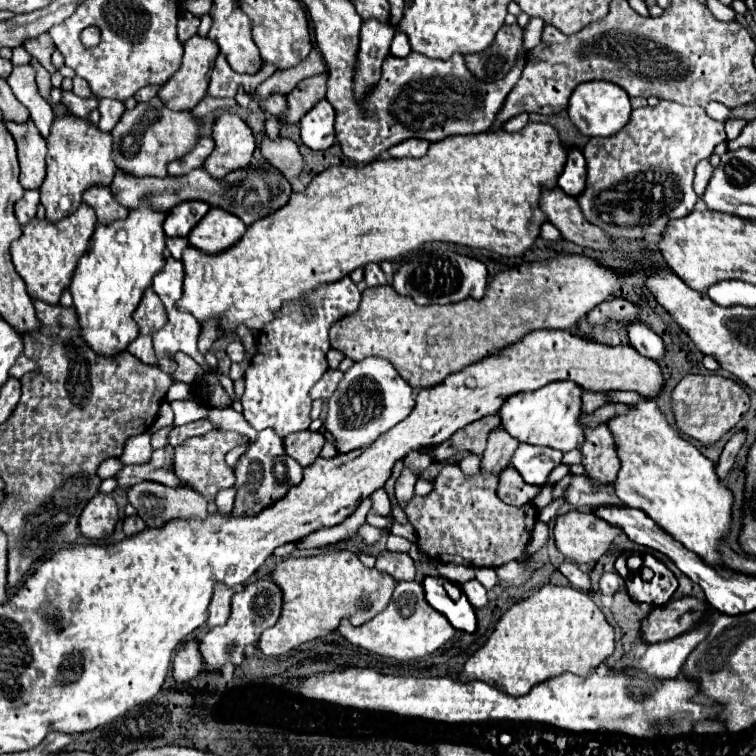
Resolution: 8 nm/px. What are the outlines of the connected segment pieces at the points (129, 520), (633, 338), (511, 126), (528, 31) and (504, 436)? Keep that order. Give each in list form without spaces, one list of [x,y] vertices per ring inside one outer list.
[[[126,516],[126,518],[124,518],[124,534],[126,534],[126,536],[132,536],[132,534],[144,530],[144,528],[146,528],[146,524],[144,524],[144,520],[140,520],[138,516]]]
[[[634,322],[632,326],[628,326],[628,338],[630,338],[632,348],[636,348],[646,358],[652,358],[652,360],[658,362],[660,358],[666,356],[664,340],[640,322]]]
[[[520,114],[520,116],[514,116],[512,120],[508,120],[502,128],[508,132],[520,132],[526,124],[528,124],[528,114]]]
[[[531,18],[524,29],[523,50],[530,51],[541,42],[545,22],[540,18]]]
[[[502,426],[494,428],[488,434],[488,446],[482,454],[482,470],[492,470],[492,472],[500,472],[504,470],[510,460],[512,460],[512,452],[518,448],[518,440],[508,436],[508,432],[504,432]]]

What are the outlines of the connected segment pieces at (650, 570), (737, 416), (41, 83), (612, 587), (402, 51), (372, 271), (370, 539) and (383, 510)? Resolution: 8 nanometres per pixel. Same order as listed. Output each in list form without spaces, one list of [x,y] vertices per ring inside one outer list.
[[[630,552],[620,554],[620,558],[616,560],[616,572],[624,578],[630,598],[634,602],[646,604],[664,604],[664,600],[670,600],[670,596],[678,588],[676,576],[650,554],[642,556],[644,564],[640,570],[628,570],[628,556]]]
[[[688,374],[672,392],[672,410],[678,430],[704,444],[714,444],[730,428],[734,428],[750,408],[750,396],[744,386],[732,378],[718,374]]]
[[[32,58],[30,65],[36,71],[36,84],[40,91],[41,96],[50,103],[50,88],[51,88],[51,75],[40,65],[40,63]]]
[[[604,572],[600,576],[600,590],[604,594],[614,594],[618,590],[618,586],[620,586],[620,576],[616,572]]]
[[[396,32],[394,34],[394,40],[392,40],[392,48],[390,48],[390,54],[392,56],[408,56],[412,52],[412,48],[410,48],[410,42],[408,42],[408,36],[404,34],[404,32]]]
[[[366,264],[364,266],[364,280],[368,286],[380,286],[380,284],[386,284],[386,278],[380,270],[378,264]]]
[[[364,524],[364,526],[358,530],[358,534],[352,536],[352,538],[360,538],[360,540],[364,540],[368,546],[372,546],[376,540],[380,540],[380,530],[374,528],[374,526],[370,526],[370,524]]]
[[[384,488],[372,492],[370,500],[372,500],[372,510],[376,514],[380,514],[380,516],[388,516],[390,514],[390,498],[388,498],[388,494],[386,494]]]

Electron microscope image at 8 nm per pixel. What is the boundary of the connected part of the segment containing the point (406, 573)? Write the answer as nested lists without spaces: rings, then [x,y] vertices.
[[[390,550],[380,552],[376,556],[376,568],[382,572],[388,572],[396,582],[414,580],[414,576],[416,576],[414,560],[402,552],[390,552]]]

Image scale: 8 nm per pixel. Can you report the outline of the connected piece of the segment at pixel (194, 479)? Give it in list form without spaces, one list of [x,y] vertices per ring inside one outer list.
[[[210,430],[202,436],[194,436],[184,440],[180,446],[176,446],[176,456],[174,456],[174,474],[184,486],[190,486],[192,490],[200,492],[208,502],[214,502],[216,494],[224,488],[230,488],[236,482],[234,470],[224,462],[224,456],[236,448],[246,444],[248,438],[238,432],[226,432],[226,430]]]

